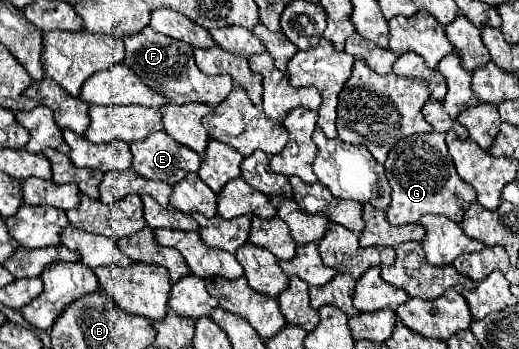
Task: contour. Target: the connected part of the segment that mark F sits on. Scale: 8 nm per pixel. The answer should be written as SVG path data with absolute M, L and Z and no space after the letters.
M145 26L141 32L125 36L125 60L127 64L149 88L167 96L173 104L203 102L207 106L217 106L233 88L231 76L205 76L193 58L193 48L181 40L163 36Z

